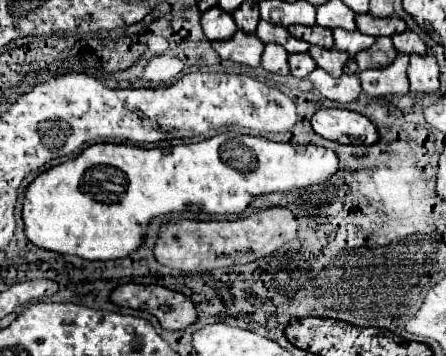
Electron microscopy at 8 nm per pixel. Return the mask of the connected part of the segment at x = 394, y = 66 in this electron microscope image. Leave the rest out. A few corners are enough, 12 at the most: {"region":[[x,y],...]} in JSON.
{"region":[[409,56],[359,72],[369,96],[409,92]]}

